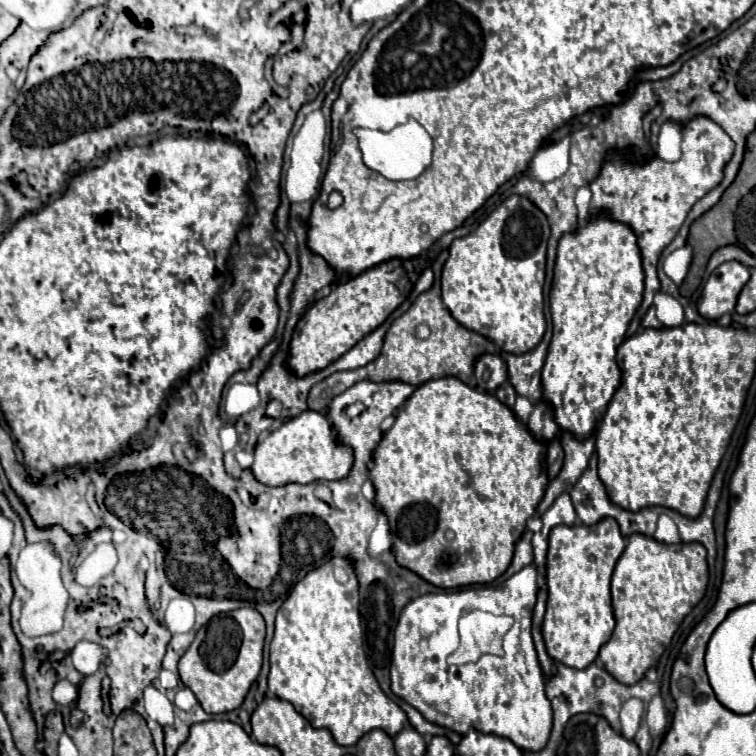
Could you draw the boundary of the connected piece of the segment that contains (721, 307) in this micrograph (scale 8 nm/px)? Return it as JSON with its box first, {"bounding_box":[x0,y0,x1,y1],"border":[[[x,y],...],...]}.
{"bounding_box":[698,262,750,320],"border":[[[740,262],[720,264],[702,290],[702,298],[698,302],[700,316],[708,320],[718,320],[724,314],[732,314],[738,294],[748,282],[748,278],[750,270]]]}

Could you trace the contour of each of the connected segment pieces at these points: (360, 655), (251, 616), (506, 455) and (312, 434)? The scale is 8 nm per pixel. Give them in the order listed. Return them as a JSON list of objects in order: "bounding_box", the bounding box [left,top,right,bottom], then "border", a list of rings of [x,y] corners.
[{"bounding_box":[268,558,408,746],"border":[[[332,558],[332,562],[308,572],[294,586],[278,610],[276,632],[270,644],[268,691],[288,700],[312,724],[312,728],[330,730],[340,746],[354,746],[374,728],[380,728],[394,738],[408,722],[406,714],[382,692],[368,666],[362,648],[359,604],[359,582],[356,582],[352,564],[342,558]]]},{"bounding_box":[178,608,264,714],"border":[[[238,608],[236,618],[232,614],[218,614],[196,632],[194,642],[178,662],[178,672],[184,686],[196,694],[208,714],[240,708],[252,682],[260,674],[264,636],[264,618],[254,608]]]},{"bounding_box":[368,376,548,588],"border":[[[454,376],[430,380],[422,386],[418,386],[412,392],[412,396],[404,402],[404,406],[396,412],[394,426],[378,442],[374,456],[372,456],[374,466],[368,472],[368,476],[374,484],[374,494],[376,494],[374,500],[378,502],[380,510],[388,518],[388,526],[390,526],[390,534],[392,534],[392,552],[396,556],[398,566],[412,570],[414,574],[418,574],[422,580],[430,582],[436,588],[462,588],[462,586],[472,586],[472,584],[488,584],[492,580],[496,580],[508,568],[512,554],[514,554],[514,544],[526,530],[526,520],[530,516],[534,516],[536,506],[548,486],[544,458],[546,458],[546,444],[536,442],[530,436],[530,432],[526,430],[526,426],[514,416],[514,412],[508,406],[504,406],[502,402],[498,402],[492,394],[478,392],[476,388],[466,386],[462,380],[458,380]]]},{"bounding_box":[254,410,352,486],"border":[[[306,410],[296,418],[290,418],[280,428],[272,430],[254,450],[254,476],[266,486],[284,486],[288,482],[310,484],[316,480],[340,480],[346,478],[352,468],[352,450],[342,446],[332,432],[332,424],[320,412]]]}]

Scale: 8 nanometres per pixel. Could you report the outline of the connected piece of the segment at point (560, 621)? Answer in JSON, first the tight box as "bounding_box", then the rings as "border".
{"bounding_box":[542,518,626,670],"border":[[[604,518],[592,526],[554,526],[548,536],[546,554],[546,614],[542,636],[550,658],[582,670],[592,664],[602,644],[614,630],[614,614],[610,600],[610,578],[616,560],[626,548],[614,518]]]}

